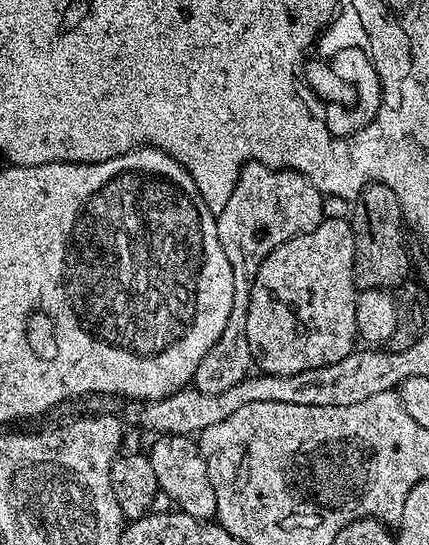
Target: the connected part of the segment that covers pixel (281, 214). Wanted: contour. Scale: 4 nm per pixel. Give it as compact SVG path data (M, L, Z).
M251 160L240 170L238 181L228 202L224 205L224 210L216 213L220 246L224 246L228 266L232 266L232 286L234 287L232 314L228 314L228 326L224 326L224 334L220 334L220 338L216 338L216 346L212 346L212 350L208 350L208 354L204 354L200 366L196 366L196 374L192 381L193 387L198 388L204 394L221 394L224 390L236 386L236 382L240 382L245 376L251 375L252 357L248 346L246 323L248 322L248 302L250 301L250 291L254 285L254 276L260 270L264 258L268 258L268 254L272 254L272 250L276 250L292 237L308 234L312 230L316 230L316 226L320 226L320 222L323 220L322 199L320 189L312 186L312 182L308 178L304 178L304 174L293 172L290 168L270 168L267 164Z

